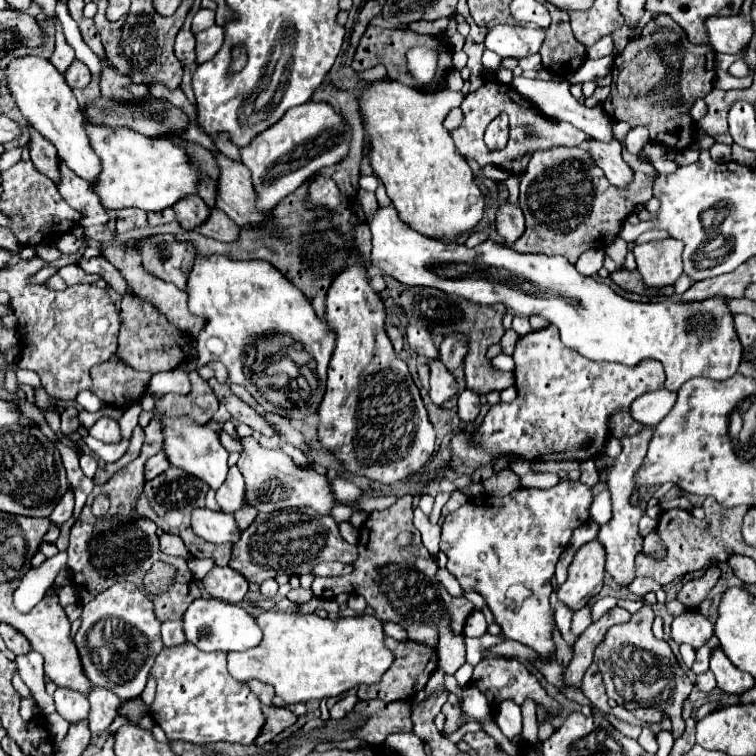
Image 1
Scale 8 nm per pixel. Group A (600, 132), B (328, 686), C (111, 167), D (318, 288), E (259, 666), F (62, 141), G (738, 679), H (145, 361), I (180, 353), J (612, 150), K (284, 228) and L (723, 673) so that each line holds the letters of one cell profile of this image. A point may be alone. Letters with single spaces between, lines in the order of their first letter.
A
B E
C
D K
F
G L
H I
J

